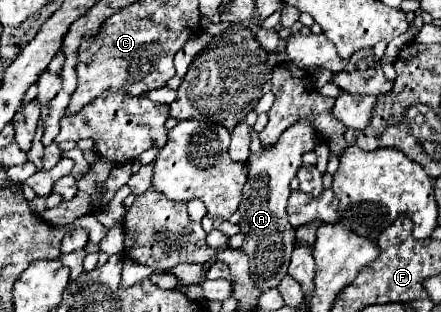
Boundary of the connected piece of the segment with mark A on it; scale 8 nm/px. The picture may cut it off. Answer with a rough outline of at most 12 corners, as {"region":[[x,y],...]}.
{"region":[[309,121],[251,155],[241,233],[259,291],[287,275],[295,231],[285,205]]}

